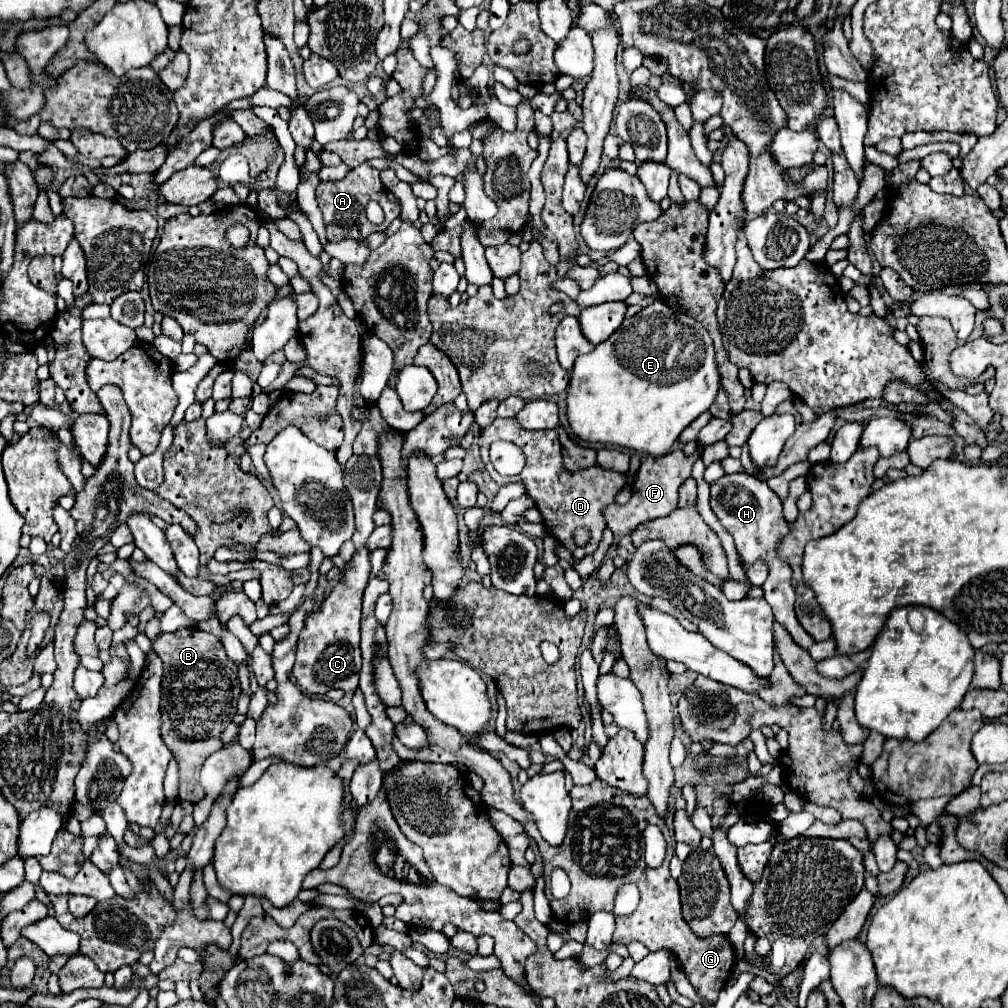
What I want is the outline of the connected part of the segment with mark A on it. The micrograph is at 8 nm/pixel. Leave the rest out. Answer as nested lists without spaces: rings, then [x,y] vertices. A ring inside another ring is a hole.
[[[362,163],[358,165],[356,169],[352,169],[344,179],[340,181],[326,181],[326,183],[320,183],[318,189],[316,189],[316,199],[318,199],[318,207],[320,211],[324,213],[324,223],[326,223],[326,235],[328,235],[328,241],[336,243],[336,241],[342,241],[342,239],[364,239],[376,231],[384,231],[394,219],[400,217],[400,207],[396,207],[394,203],[390,203],[386,199],[386,191],[384,191],[384,185],[380,181],[380,171],[370,167],[368,163]],[[368,199],[376,199],[380,201],[382,209],[384,209],[384,223],[382,225],[372,225],[368,219],[366,219],[366,201]]]

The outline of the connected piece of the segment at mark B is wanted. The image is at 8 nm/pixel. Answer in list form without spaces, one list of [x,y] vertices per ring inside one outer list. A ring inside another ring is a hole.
[[[180,629],[174,633],[162,633],[152,641],[152,649],[164,659],[162,679],[162,739],[174,753],[180,769],[180,799],[202,799],[202,787],[198,785],[198,773],[208,755],[218,751],[224,743],[220,733],[236,715],[240,697],[240,681],[236,665],[226,657],[218,637],[202,629]]]

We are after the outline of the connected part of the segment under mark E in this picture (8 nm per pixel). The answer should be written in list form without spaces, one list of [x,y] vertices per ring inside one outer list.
[[[656,301],[634,317],[626,317],[608,341],[598,343],[590,353],[574,361],[568,383],[566,417],[574,437],[584,445],[618,445],[660,457],[672,449],[684,427],[710,409],[718,389],[720,375],[716,371],[714,347],[708,331],[692,317],[672,311],[664,301]]]

